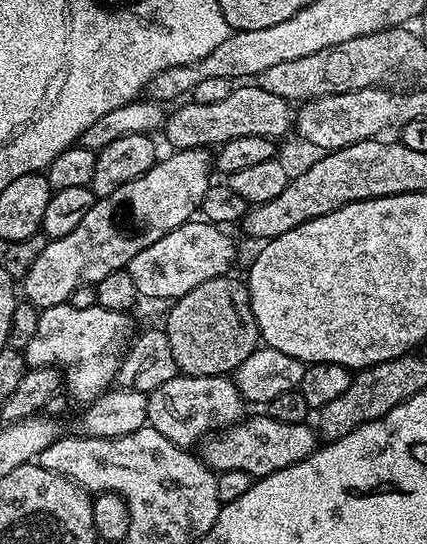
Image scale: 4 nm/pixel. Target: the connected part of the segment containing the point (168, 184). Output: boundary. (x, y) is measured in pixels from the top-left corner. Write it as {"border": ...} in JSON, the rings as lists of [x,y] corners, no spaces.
{"border":[[[206,149],[177,150],[168,153],[168,158],[160,157],[145,176],[137,176],[137,180],[129,180],[129,184],[121,184],[117,192],[109,192],[109,196],[96,198],[93,208],[89,208],[85,220],[69,232],[69,236],[61,236],[48,241],[45,252],[37,256],[33,268],[21,280],[21,294],[28,303],[38,311],[48,310],[54,306],[64,305],[73,292],[82,286],[94,286],[96,282],[105,280],[109,272],[126,268],[129,260],[141,252],[141,248],[149,248],[149,244],[157,244],[161,236],[173,232],[181,224],[192,221],[205,200],[205,192],[213,185],[213,158]]]}

